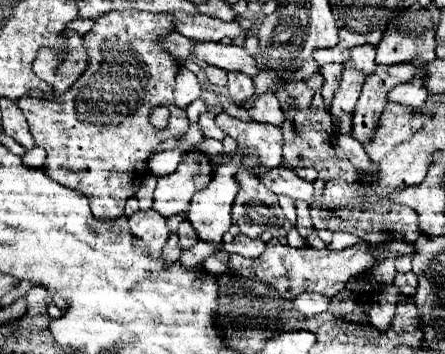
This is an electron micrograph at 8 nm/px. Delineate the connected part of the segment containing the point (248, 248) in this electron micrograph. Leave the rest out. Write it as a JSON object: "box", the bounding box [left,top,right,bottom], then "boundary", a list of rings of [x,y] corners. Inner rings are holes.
{"box":[224,234,264,258],"boundary":[[[238,234],[230,244],[224,244],[224,250],[228,252],[234,252],[234,254],[240,254],[244,258],[256,258],[264,252],[264,242],[262,240],[252,240],[244,234]]]}

